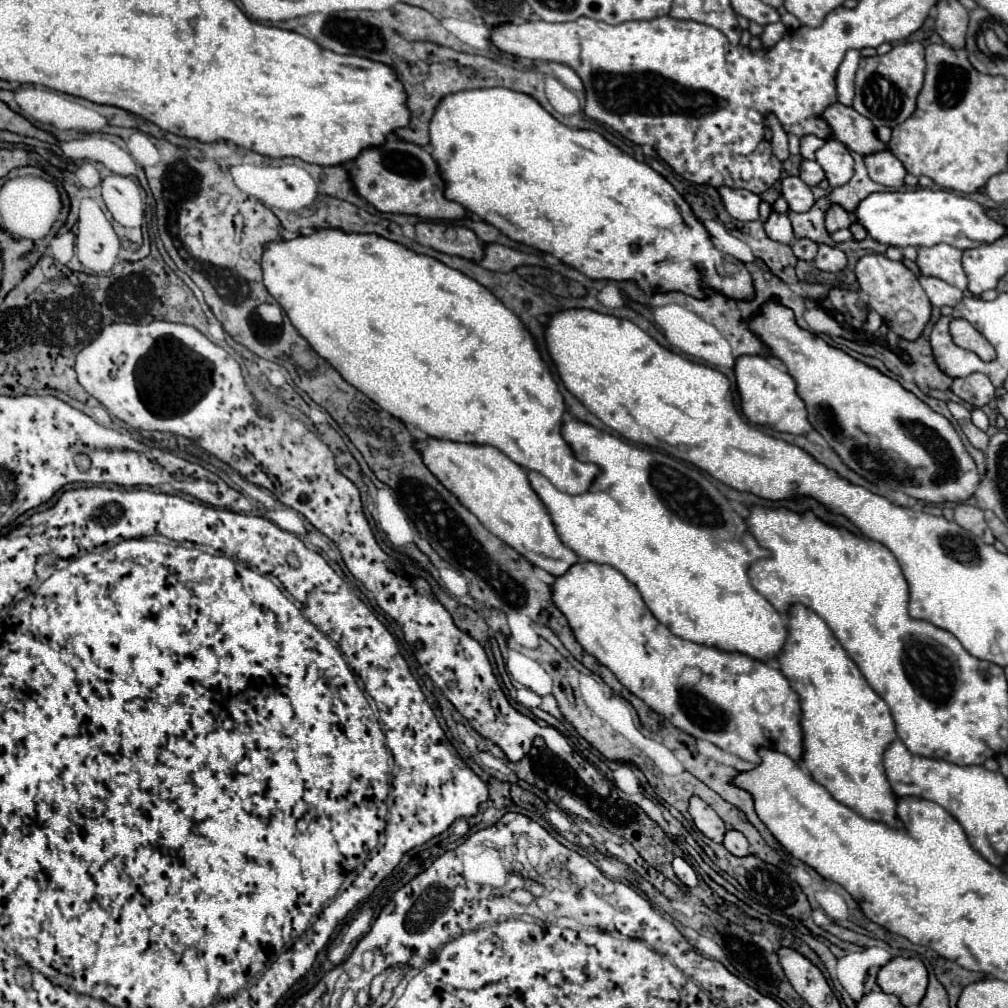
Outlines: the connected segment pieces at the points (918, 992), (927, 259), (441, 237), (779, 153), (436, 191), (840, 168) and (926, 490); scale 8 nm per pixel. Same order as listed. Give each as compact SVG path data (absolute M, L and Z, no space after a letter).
M892 958L878 972L878 986L886 994L896 994L904 1006L914 1006L928 988L928 970L918 958Z
M936 244L932 248L918 248L918 260L920 272L924 276L938 276L944 282L966 290L966 272L962 268L962 250L948 246L948 244Z
M420 222L416 224L416 242L438 252L468 258L474 262L480 262L480 258L484 258L484 246L480 244L478 236L464 226L452 226L444 222Z
M770 114L768 118L766 118L766 124L770 126L770 130L772 130L772 150L774 150L774 155L780 162L784 162L790 154L788 154L788 136L786 136L786 132L782 130L782 126L780 126L780 122L778 122L778 118L774 116L774 114Z
M390 136L380 148L366 148L354 160L350 176L356 192L380 212L412 214L424 220L460 220L466 216L464 206L444 198L444 180L432 154L412 142Z
M826 140L826 144L816 152L816 162L824 168L826 180L832 188L846 184L854 174L854 158L842 142Z
M776 302L762 306L762 314L750 320L750 330L762 338L770 352L780 358L788 374L796 380L798 396L806 402L810 424L824 436L824 440L836 450L846 466L850 466L860 476L876 484L886 484L892 490L902 490L912 498L940 504L940 502L962 502L970 498L980 482L974 460L968 456L962 440L958 438L952 424L920 402L912 392L904 390L896 380L882 376L878 370L864 366L852 356L828 346L822 338L802 330L790 308Z

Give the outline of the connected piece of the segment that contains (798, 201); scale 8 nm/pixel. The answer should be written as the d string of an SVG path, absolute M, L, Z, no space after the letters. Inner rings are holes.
M784 178L782 180L782 196L788 202L792 212L808 212L814 206L814 196L806 182L800 178Z

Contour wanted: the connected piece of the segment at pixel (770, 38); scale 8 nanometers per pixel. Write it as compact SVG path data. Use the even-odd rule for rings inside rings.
M776 22L776 24L768 24L768 26L764 26L764 32L762 32L762 44L764 44L766 48L774 46L774 44L784 36L784 32L786 32L786 26L784 26L782 22Z

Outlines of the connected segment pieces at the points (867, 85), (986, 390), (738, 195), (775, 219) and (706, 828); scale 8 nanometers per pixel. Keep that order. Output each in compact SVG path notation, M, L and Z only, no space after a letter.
M902 42L884 56L862 58L856 72L856 96L852 108L872 120L874 126L898 126L916 110L924 68L924 46L920 42Z
M976 372L964 378L956 378L952 382L952 392L962 398L964 402L972 404L974 408L982 408L996 398L996 388L988 380L986 374Z
M722 186L718 192L732 218L742 220L742 222L752 222L752 220L760 218L758 206L762 200L758 194L752 194L748 190L740 190L740 188L728 188L728 186Z
M772 212L768 222L764 224L766 228L766 234L776 240L776 242L784 242L784 244L790 244L794 240L794 230L792 230L792 224L790 224L790 218L788 214L778 214L778 212Z
M692 796L690 798L690 816L694 826L708 836L714 842L722 842L724 834L726 834L726 826L722 822L722 818L712 810L712 806L708 806L700 796Z

